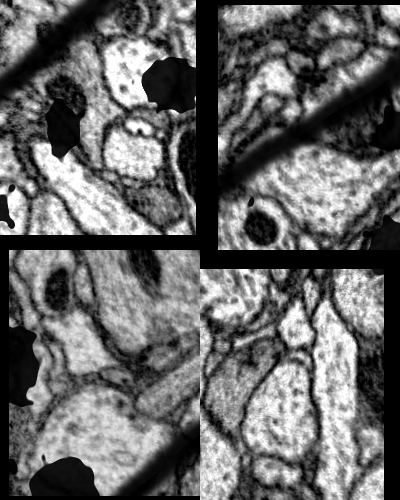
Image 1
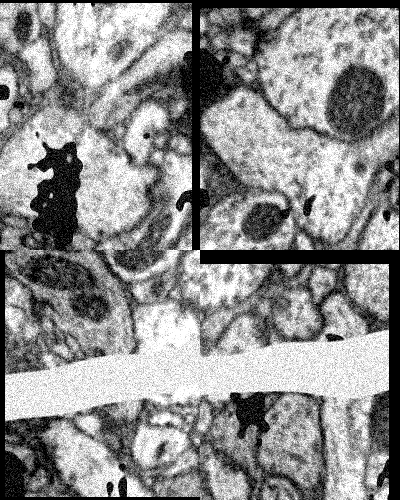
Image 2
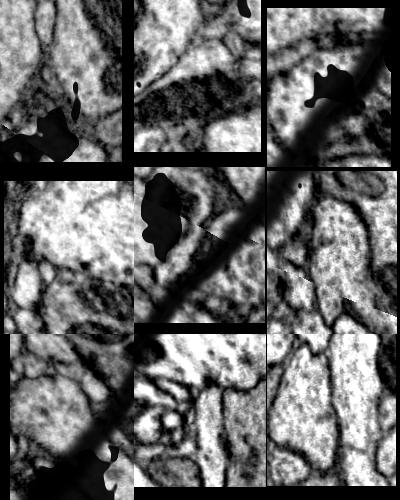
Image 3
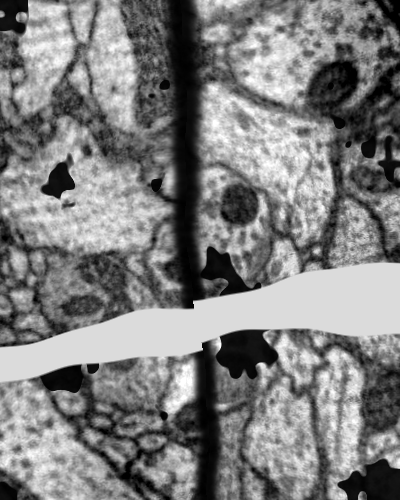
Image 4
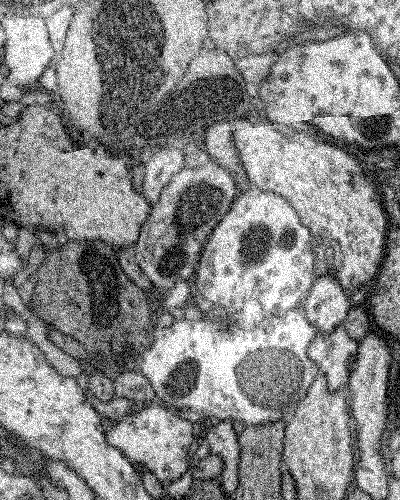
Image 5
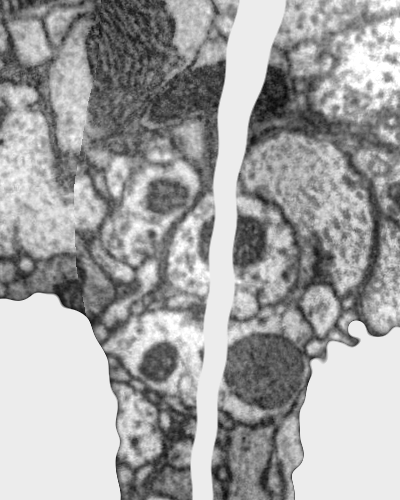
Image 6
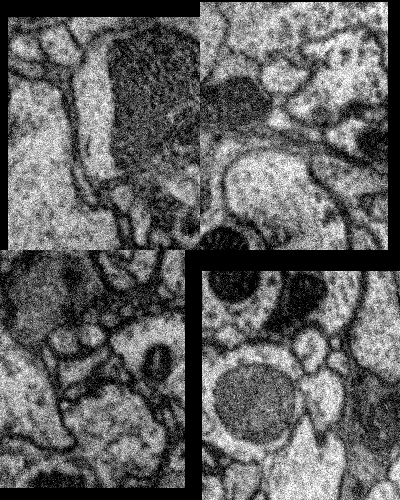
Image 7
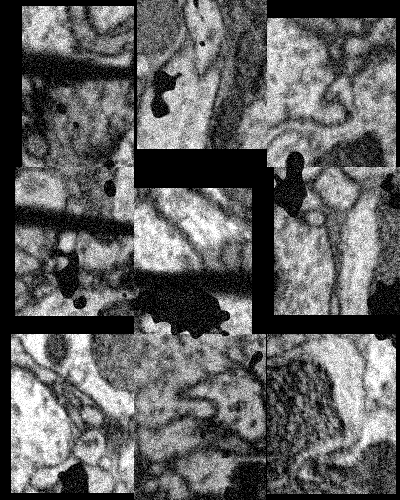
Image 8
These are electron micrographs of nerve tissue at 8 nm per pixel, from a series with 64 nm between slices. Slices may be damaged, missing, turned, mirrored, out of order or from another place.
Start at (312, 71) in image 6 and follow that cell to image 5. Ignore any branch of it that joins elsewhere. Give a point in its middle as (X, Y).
(254, 69)

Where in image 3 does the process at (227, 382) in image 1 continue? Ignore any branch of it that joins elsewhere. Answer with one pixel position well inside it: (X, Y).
(247, 413)

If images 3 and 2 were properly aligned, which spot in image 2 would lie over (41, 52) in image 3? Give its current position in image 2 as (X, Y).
(44, 35)

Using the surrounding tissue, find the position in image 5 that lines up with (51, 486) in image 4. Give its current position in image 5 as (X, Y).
(59, 440)

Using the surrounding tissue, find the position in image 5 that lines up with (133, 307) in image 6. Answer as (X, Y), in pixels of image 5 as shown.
(161, 322)

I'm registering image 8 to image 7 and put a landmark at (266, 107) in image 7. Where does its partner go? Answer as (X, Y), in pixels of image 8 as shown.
(138, 473)

